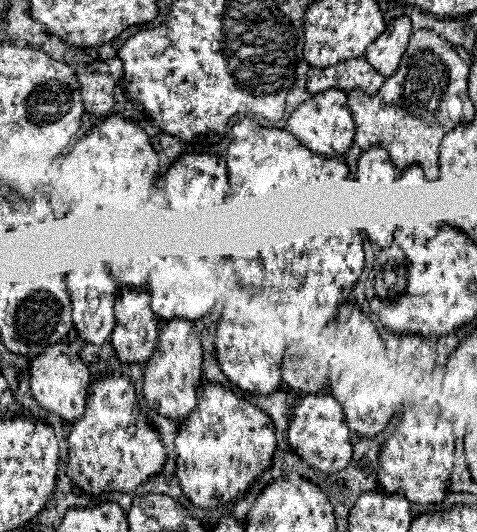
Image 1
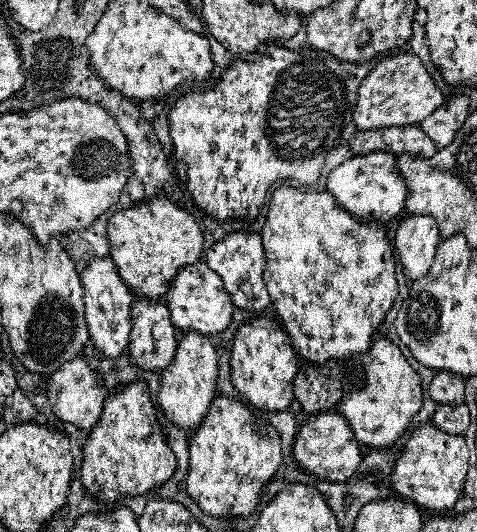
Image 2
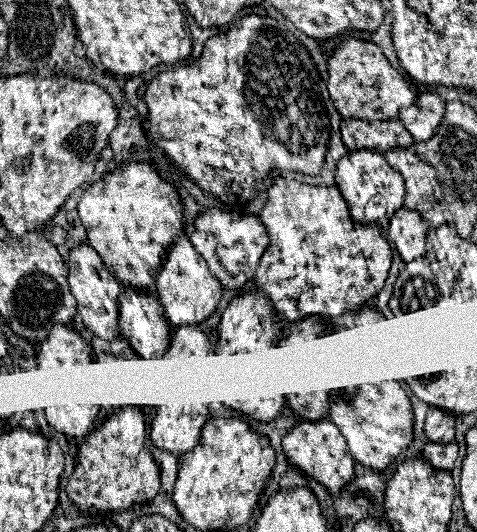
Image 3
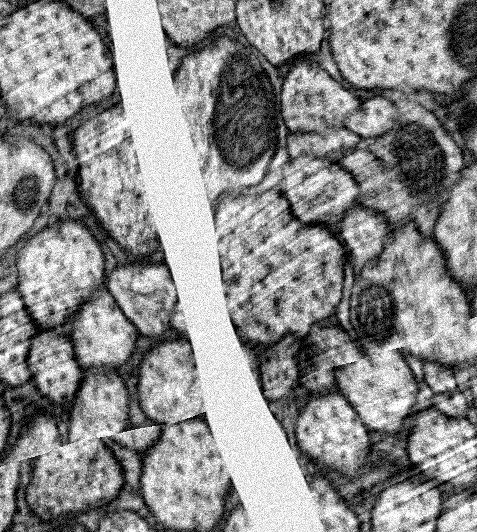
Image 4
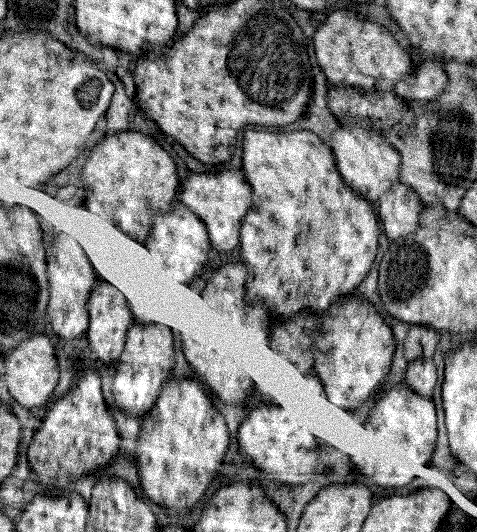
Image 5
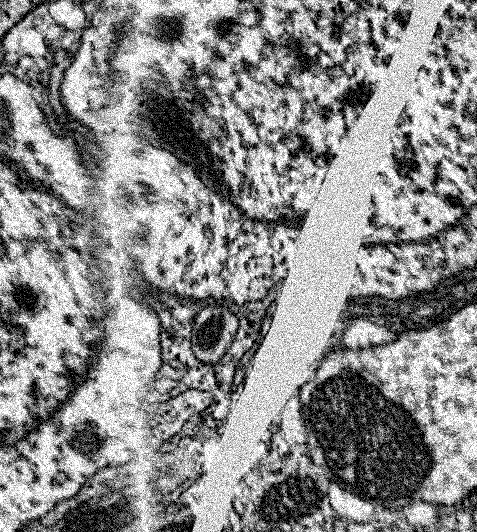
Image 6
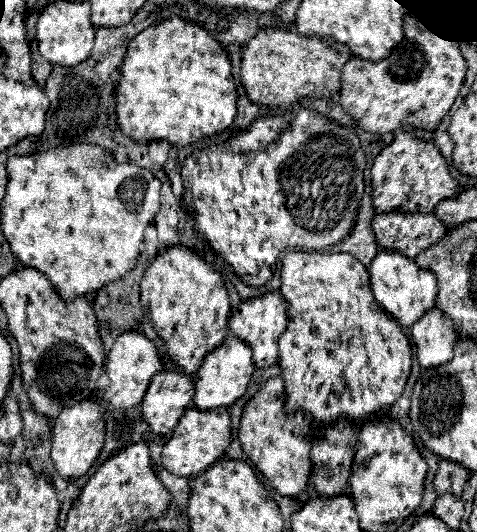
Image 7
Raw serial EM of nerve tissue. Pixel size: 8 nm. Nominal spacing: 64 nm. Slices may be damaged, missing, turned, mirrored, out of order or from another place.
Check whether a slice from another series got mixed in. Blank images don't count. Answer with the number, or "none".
6

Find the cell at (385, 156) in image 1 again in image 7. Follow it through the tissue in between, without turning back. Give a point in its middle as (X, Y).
(435, 337)

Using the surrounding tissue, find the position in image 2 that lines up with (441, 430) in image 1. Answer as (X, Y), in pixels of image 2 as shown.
(452, 442)

